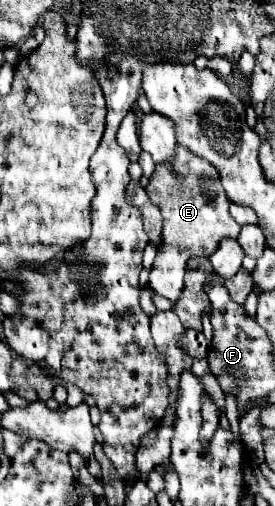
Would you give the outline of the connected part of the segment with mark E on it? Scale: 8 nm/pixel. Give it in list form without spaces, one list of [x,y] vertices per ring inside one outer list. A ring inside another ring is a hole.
[[[182,145],[176,147],[174,163],[156,165],[154,173],[150,175],[146,193],[152,199],[152,203],[158,205],[164,217],[162,245],[158,247],[154,265],[150,269],[150,287],[154,289],[154,293],[176,303],[178,297],[182,295],[186,275],[186,271],[182,269],[186,267],[186,259],[190,255],[198,257],[212,255],[224,237],[238,237],[240,225],[228,213],[230,201],[220,185],[220,177],[214,165],[196,157]],[[176,175],[180,175],[182,179],[176,179]]]

